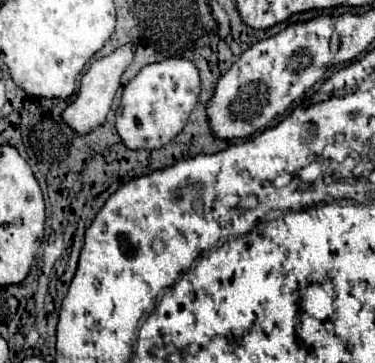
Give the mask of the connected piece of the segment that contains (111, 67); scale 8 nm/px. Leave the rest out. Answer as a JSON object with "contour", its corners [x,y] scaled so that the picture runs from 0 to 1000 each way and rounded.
{"contour":[[[333,124],[333,129],[312,135],[312,140],[301,140],[296,152],[269,157],[269,163],[259,163],[259,168],[248,168],[248,174],[237,179],[232,201],[227,201],[221,218],[216,218],[216,240],[211,240],[205,273],[163,311],[168,333],[173,333],[189,355],[200,355],[211,372],[243,366],[253,350],[264,350],[264,344],[280,333],[280,322],[285,322],[285,311],[291,311],[291,300],[296,300],[296,284],[301,284],[301,267],[307,267],[307,256],[312,256],[323,201],[328,201],[333,185],[349,174],[355,140],[360,140],[355,124]]]}

